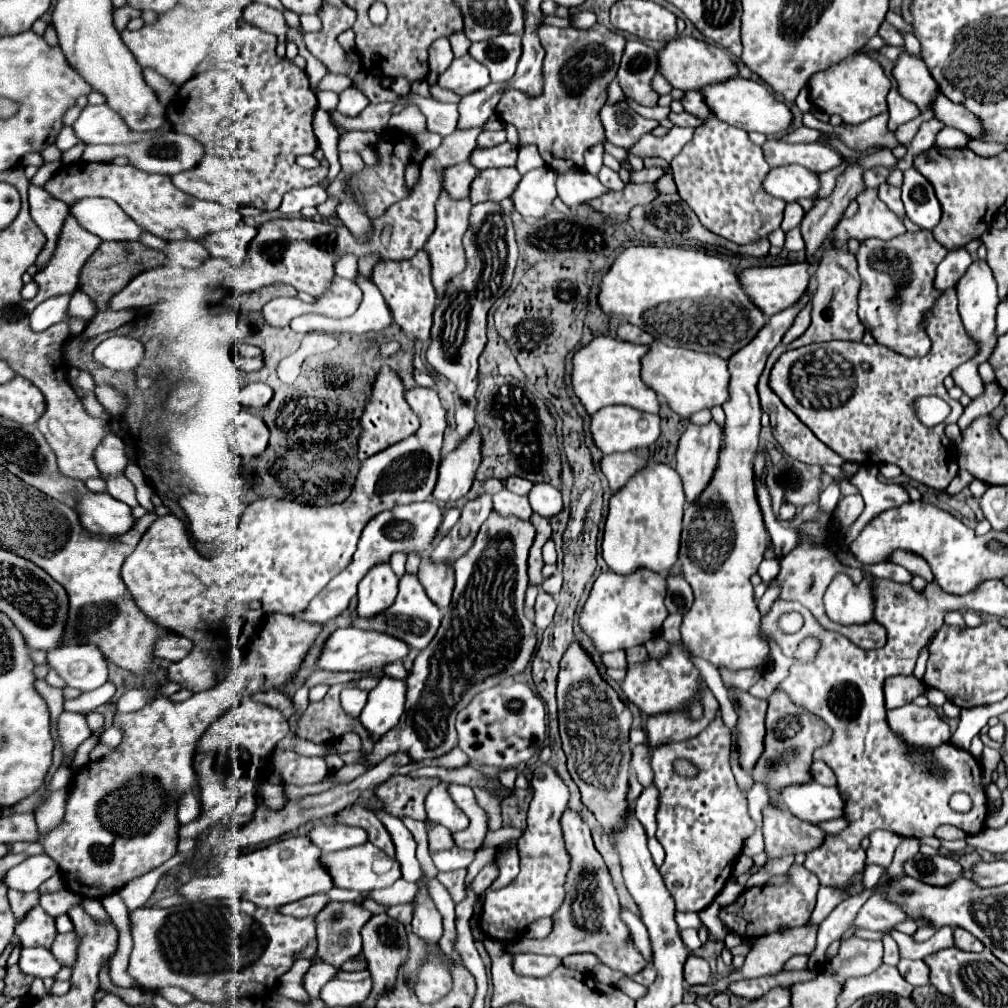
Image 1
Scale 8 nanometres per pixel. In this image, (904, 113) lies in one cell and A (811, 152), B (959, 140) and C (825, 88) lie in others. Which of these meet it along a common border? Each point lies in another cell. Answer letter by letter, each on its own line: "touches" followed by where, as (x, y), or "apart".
A: apart
B: apart
C: touches (886, 100)

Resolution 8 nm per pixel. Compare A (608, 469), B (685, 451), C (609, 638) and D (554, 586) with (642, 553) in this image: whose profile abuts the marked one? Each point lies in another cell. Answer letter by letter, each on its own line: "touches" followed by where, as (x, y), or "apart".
A: touches (630, 477)
B: touches (681, 483)
C: touches (636, 570)
D: apart

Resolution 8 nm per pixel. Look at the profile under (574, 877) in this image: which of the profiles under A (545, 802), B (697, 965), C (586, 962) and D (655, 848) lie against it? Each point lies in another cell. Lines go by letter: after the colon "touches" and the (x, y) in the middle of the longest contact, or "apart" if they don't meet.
A: touches (568, 862)
B: apart
C: touches (581, 953)
D: apart

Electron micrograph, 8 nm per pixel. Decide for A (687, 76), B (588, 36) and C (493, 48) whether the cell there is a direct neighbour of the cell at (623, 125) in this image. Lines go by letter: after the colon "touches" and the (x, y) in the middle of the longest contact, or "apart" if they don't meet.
A: apart
B: touches (602, 122)
C: apart

